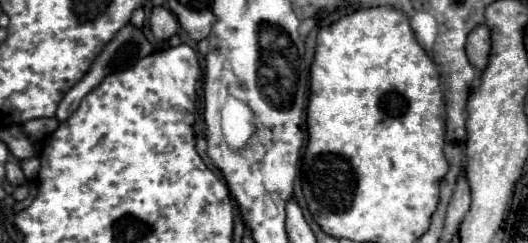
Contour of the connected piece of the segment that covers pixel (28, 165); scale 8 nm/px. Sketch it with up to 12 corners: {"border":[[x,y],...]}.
{"border":[[39,158],[18,161],[28,181],[37,178]]}

